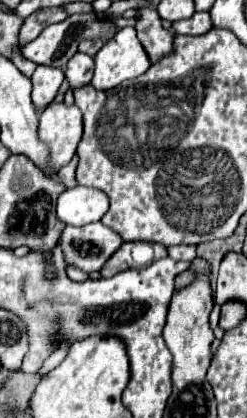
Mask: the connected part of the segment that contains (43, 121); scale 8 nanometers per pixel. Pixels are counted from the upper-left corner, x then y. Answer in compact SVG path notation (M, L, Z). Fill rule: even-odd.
M50 105L40 115L38 137L48 145L48 171L56 175L60 167L70 163L82 137L82 115L76 105Z

